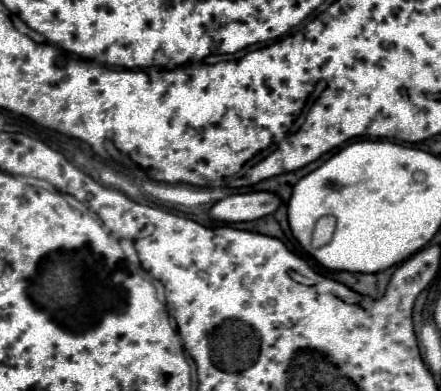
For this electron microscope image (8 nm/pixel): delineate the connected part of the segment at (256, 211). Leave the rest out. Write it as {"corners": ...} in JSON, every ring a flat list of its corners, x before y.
{"corners":[[249,191,229,195,227,199,217,201,209,215,217,221,225,223,239,223,239,221,253,221,261,219,263,215,275,213,281,205,281,197,271,191]]}

